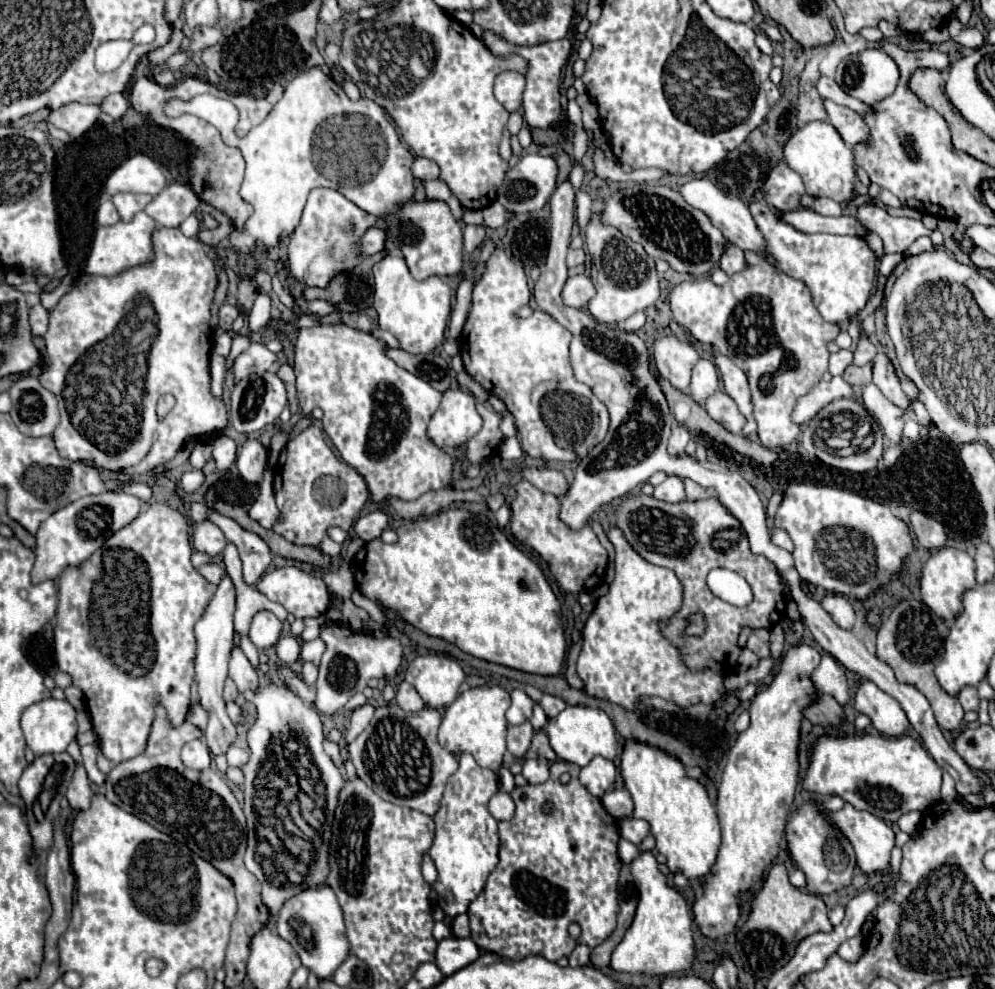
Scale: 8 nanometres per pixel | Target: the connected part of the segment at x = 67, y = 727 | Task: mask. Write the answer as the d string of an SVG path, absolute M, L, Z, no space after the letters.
M45 698L23 712L21 728L35 756L65 752L77 734L77 714L67 700Z

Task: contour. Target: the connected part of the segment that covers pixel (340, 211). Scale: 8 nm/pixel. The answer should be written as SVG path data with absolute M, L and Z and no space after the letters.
M313 188L303 210L301 222L289 242L287 268L289 276L305 282L307 286L325 288L333 276L351 270L359 262L359 238L375 224L375 216L367 214L341 192L331 188Z

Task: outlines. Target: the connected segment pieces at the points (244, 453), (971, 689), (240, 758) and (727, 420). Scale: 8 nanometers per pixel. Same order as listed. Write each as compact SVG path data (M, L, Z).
M249 438L241 446L241 452L237 456L239 474L247 482L259 482L267 468L267 458L269 458L269 450L257 438Z
M965 686L965 688L961 688L961 692L957 694L957 700L961 702L963 710L977 710L977 706L979 706L977 688L975 688L975 686Z
M231 744L229 750L227 750L227 762L229 762L229 766L241 766L245 760L247 760L247 752L237 748L235 744Z
M717 390L715 394L711 394L711 396L703 402L703 408L707 410L707 414L709 414L715 422L723 424L729 432L739 434L741 428L745 426L745 418L739 414L735 400L731 400L731 396L727 396L727 392Z

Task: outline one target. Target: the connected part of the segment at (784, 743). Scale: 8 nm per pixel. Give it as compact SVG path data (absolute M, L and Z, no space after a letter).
M799 644L789 648L781 656L779 670L769 684L765 692L759 692L749 708L751 714L751 726L739 734L737 742L729 750L727 764L721 772L719 790L717 790L717 816L721 822L721 850L717 856L717 862L713 866L713 880L703 886L703 894L693 904L693 914L699 930L709 938L723 938L729 934L737 920L739 920L739 904L737 894L739 890L751 888L765 872L765 868L771 864L771 860L777 858L779 846L785 834L787 816L793 808L795 790L799 784L799 742L801 742L801 722L803 722L803 710L811 706L819 698L819 690L815 682L811 680L811 674L821 662L821 654L817 648Z

